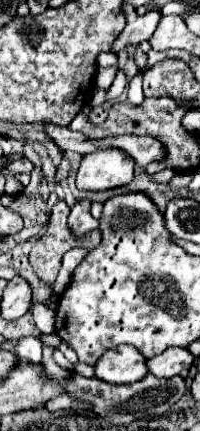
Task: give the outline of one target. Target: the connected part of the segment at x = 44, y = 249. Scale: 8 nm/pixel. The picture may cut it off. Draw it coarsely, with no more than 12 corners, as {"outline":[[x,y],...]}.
{"outline":[[59,200],[29,253],[35,273],[53,283],[73,247],[95,249],[101,233],[75,239]]}

